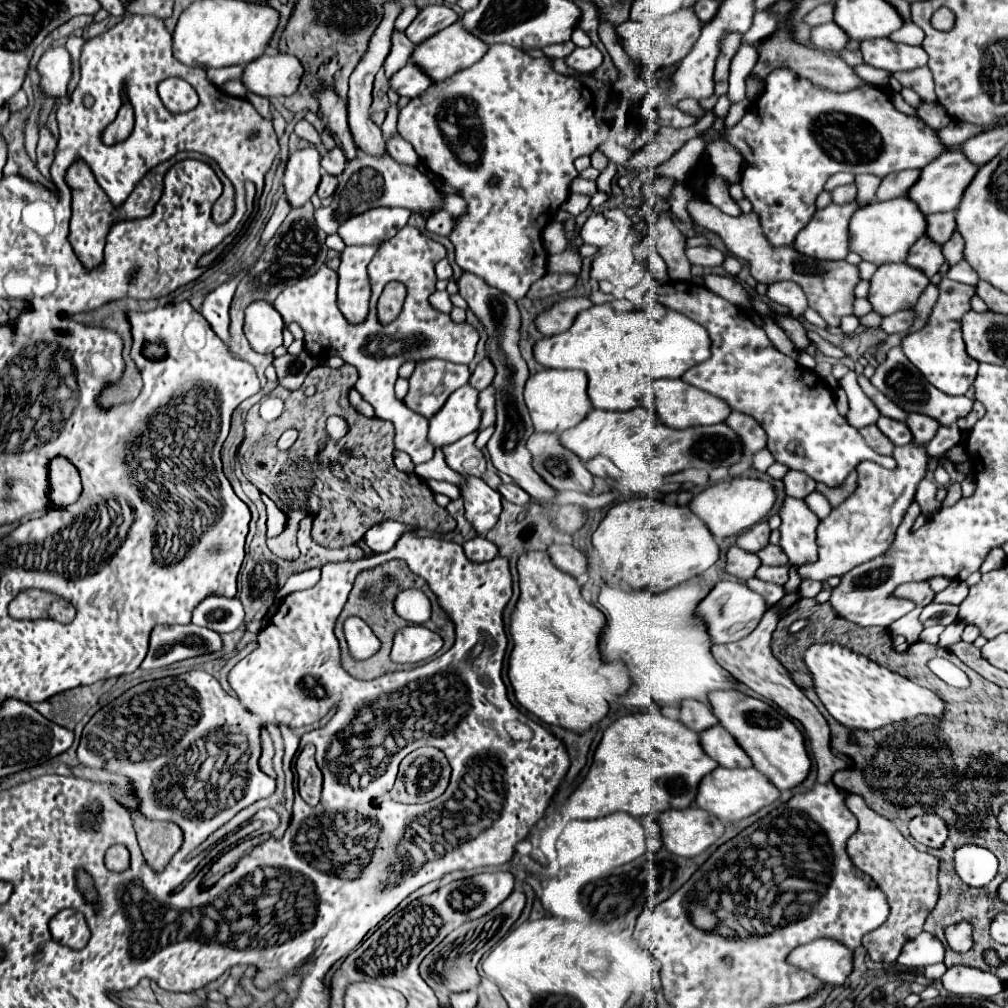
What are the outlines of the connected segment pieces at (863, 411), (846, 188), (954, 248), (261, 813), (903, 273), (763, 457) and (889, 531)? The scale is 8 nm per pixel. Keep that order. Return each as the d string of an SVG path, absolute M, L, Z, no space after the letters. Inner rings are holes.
M849 371L839 385L845 389L847 397L849 397L849 413L847 413L847 421L861 429L865 425L873 425L877 423L877 419L881 417L881 413L877 411L877 407L873 405L871 399L867 399L867 395L861 391L859 383L857 383L857 375L853 371Z
M851 183L851 185L843 185L843 187L833 189L833 201L835 201L835 203L841 203L841 205L853 201L855 195L857 195L857 187L855 187L853 183Z
M955 231L955 233L951 235L951 239L943 245L943 255L945 255L945 259L947 259L949 265L953 265L953 263L957 263L957 261L963 259L963 255L961 255L961 247L963 247L961 233Z
M262 809L259 810L252 818L252 820L261 820L262 827L245 837L245 840L252 839L256 836L268 833L272 834L272 832L278 827L280 823L280 818L275 811L271 809Z
M907 263L881 265L869 281L869 303L881 317L913 307L929 279Z
M767 448L763 449L766 451L759 451L755 457L753 457L753 467L755 467L755 463L757 463L757 471L764 472L764 466L771 466L775 459L768 451Z
M907 443L895 449L897 467L893 471L873 463L861 461L857 465L859 481L857 489L837 505L817 527L817 561L803 563L799 567L801 577L809 577L815 581L825 581L831 575L841 575L851 571L853 567L875 559L881 551L887 551L895 539L895 531L903 521L909 505L915 499L915 491L919 483L925 479L929 469L929 453L927 443Z

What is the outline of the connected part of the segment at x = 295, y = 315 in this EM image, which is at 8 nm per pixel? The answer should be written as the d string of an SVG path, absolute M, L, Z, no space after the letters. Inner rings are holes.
M403 227L393 239L385 241L381 249L375 253L369 263L369 283L371 283L371 303L369 315L363 323L349 323L337 307L337 283L339 277L327 265L323 265L315 275L301 277L289 281L275 299L273 307L281 313L285 323L299 323L305 331L305 349L325 361L331 355L341 357L345 363L351 363L359 371L359 381L355 389L361 393L365 401L369 401L375 409L375 417L391 421L395 427L395 449L407 453L415 465L433 459L433 445L425 439L427 419L411 411L403 401L395 397L393 385L397 379L397 371L403 361L413 359L445 359L455 363L471 363L475 357L475 345L479 341L479 333L469 325L457 325L449 315L435 311L429 305L429 295L435 291L435 263L445 257L445 247L429 237L425 237L417 227ZM389 281L403 281L407 287L407 299L401 315L389 323L387 327L377 321L375 305Z

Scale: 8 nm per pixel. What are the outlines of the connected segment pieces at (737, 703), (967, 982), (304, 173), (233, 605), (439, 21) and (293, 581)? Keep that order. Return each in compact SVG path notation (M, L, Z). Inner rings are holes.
M711 691L709 705L713 715L719 719L719 725L737 739L739 747L753 761L753 767L777 789L791 789L807 777L811 761L805 749L805 739L791 719L781 713L781 709L771 707L761 699L747 697L739 691Z
M967 965L949 967L947 973L941 977L941 981L949 993L957 995L993 997L1005 989L1005 983L1001 983L993 973L985 973Z
M315 147L291 153L283 183L285 183L285 197L293 209L305 205L315 195L321 179L319 161L321 157Z
M209 595L197 603L191 621L199 627L207 627L217 633L229 633L243 625L243 615L245 613L237 597L229 599L221 595Z
M429 5L419 11L419 15L413 19L413 23L405 29L405 35L415 45L419 45L421 41L425 41L431 35L439 33L441 29L449 27L457 19L459 19L457 13L453 9L449 9L447 5Z
M320 568L309 569L309 571L301 571L301 573L295 573L291 575L291 579L285 583L285 587L281 589L281 595L289 595L289 593L295 593L299 589L309 589L313 587L317 581L319 581L321 575Z

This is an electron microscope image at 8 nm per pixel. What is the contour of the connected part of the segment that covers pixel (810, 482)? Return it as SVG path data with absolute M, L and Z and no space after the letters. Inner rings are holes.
M793 469L787 471L787 475L783 477L783 483L785 483L785 493L799 499L805 499L817 487L815 479L811 479L803 471L793 471Z

